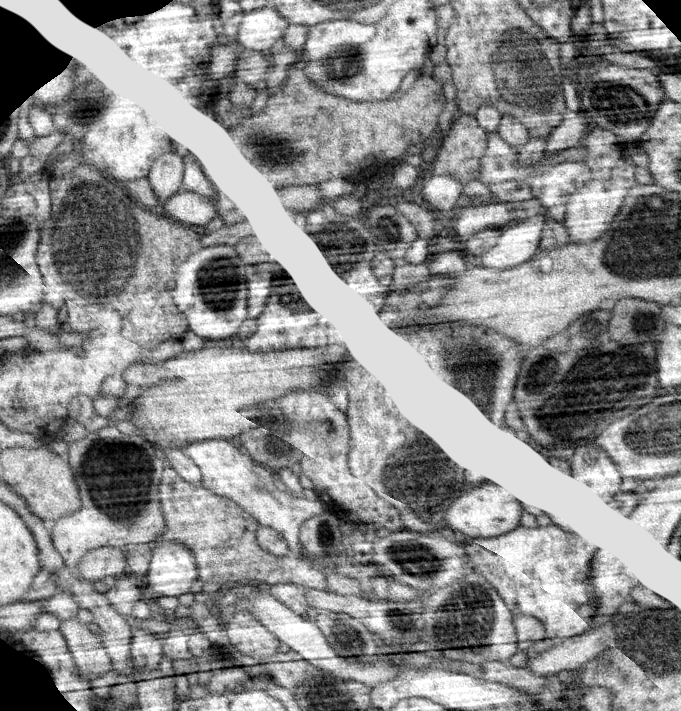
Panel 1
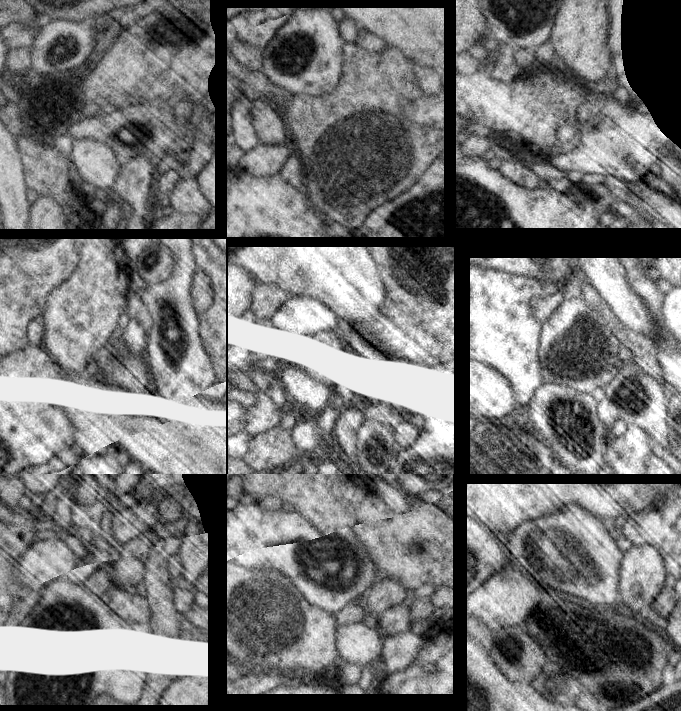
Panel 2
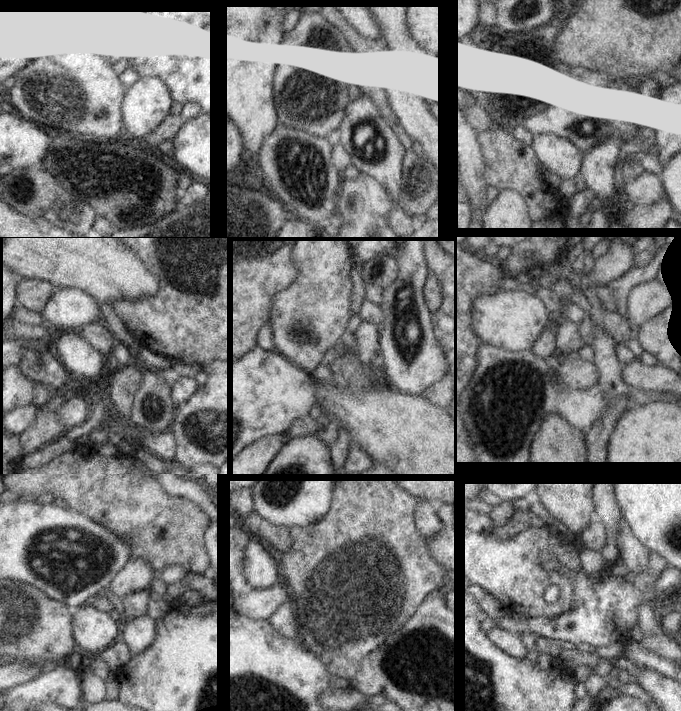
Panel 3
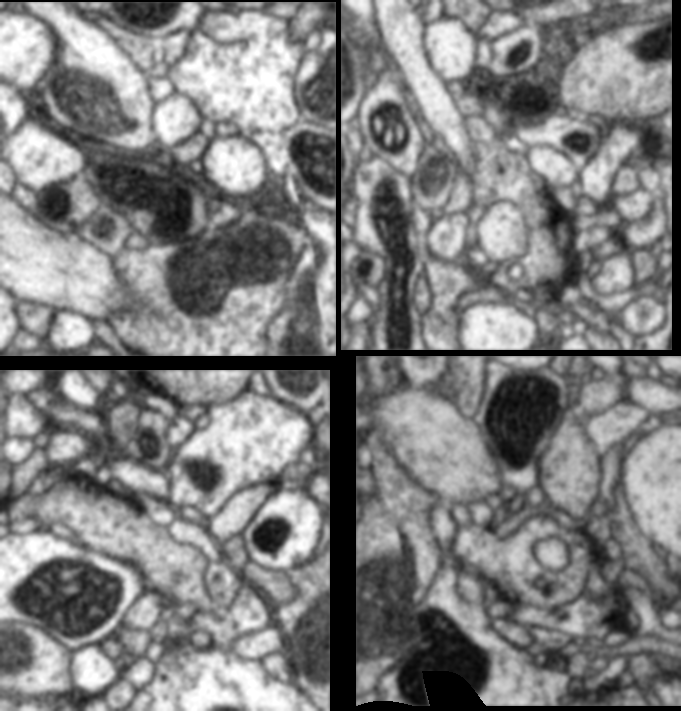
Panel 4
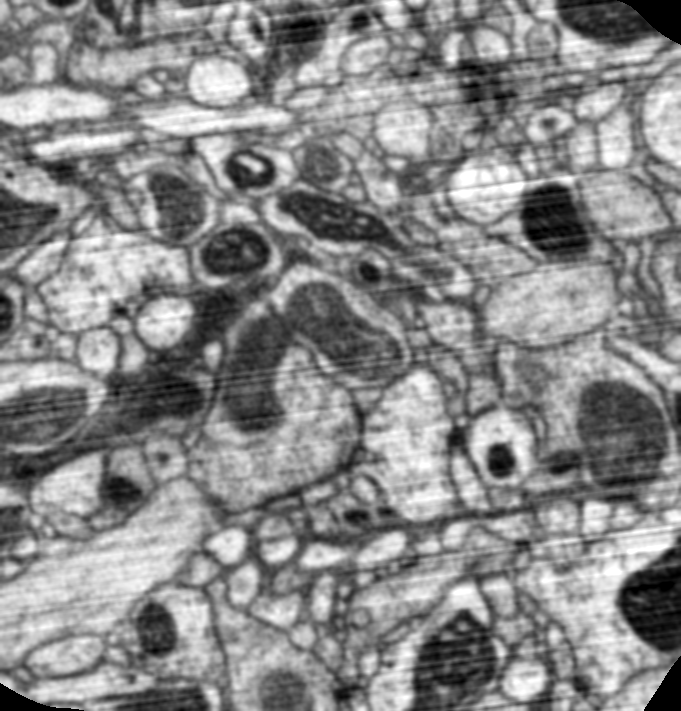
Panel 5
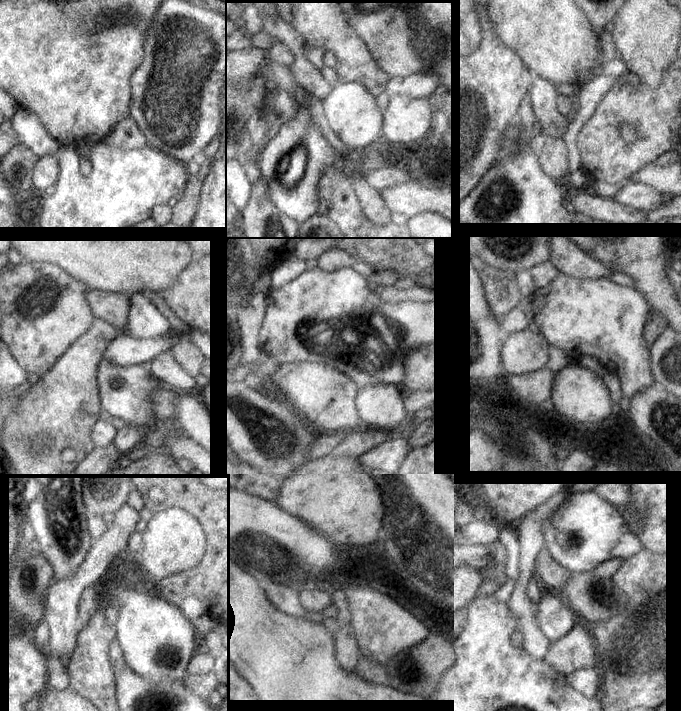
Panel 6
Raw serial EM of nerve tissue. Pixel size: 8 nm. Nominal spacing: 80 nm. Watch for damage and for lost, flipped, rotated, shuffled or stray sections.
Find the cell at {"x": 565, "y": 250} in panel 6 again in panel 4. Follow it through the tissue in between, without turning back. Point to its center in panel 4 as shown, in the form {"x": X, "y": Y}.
{"x": 225, "y": 27}

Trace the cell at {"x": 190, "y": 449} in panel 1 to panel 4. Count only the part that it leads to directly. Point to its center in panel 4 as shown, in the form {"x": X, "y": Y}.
{"x": 383, "y": 226}

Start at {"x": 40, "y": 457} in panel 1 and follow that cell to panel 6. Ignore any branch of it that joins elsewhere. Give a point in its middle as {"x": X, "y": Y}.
{"x": 647, "y": 33}

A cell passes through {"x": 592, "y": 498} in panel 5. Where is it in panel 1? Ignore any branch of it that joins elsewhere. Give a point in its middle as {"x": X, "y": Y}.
{"x": 165, "y": 175}

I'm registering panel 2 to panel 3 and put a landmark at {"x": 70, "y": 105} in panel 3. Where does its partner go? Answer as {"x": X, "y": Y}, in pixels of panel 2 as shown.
{"x": 564, "y": 565}

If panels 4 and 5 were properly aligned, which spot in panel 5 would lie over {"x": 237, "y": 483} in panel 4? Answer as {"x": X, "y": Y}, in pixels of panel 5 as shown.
{"x": 440, "y": 462}

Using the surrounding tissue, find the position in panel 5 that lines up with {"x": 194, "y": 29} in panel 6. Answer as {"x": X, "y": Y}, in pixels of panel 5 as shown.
{"x": 301, "y": 295}

